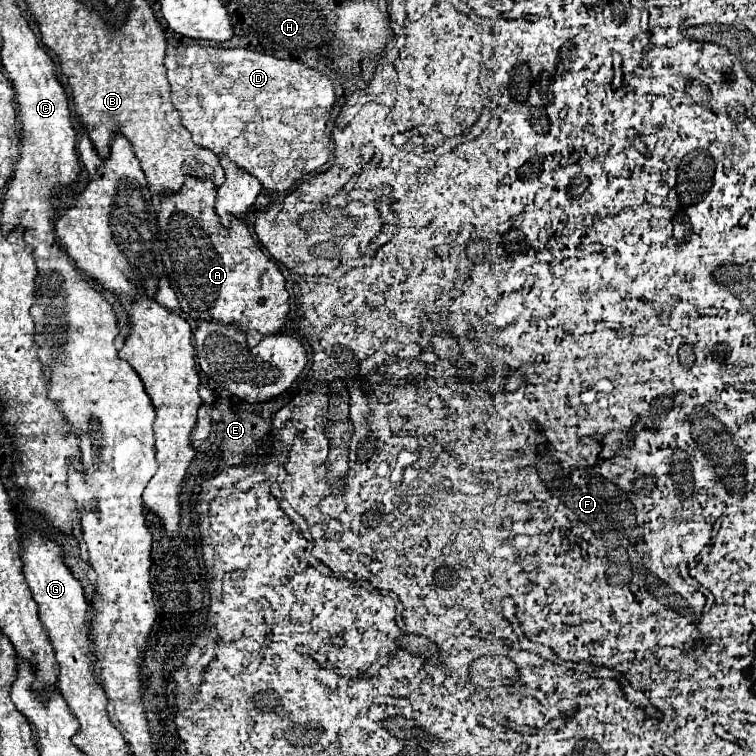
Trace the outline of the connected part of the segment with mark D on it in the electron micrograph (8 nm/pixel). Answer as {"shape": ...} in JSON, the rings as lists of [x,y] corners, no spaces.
{"shape":[[[179,45],[177,49],[167,49],[165,67],[173,91],[171,101],[181,115],[181,123],[193,135],[193,141],[215,155],[227,155],[237,167],[257,177],[267,191],[285,193],[297,187],[305,175],[319,171],[327,163],[331,155],[327,121],[335,105],[333,81],[327,75],[301,63],[249,49],[221,49],[209,45]]]}

